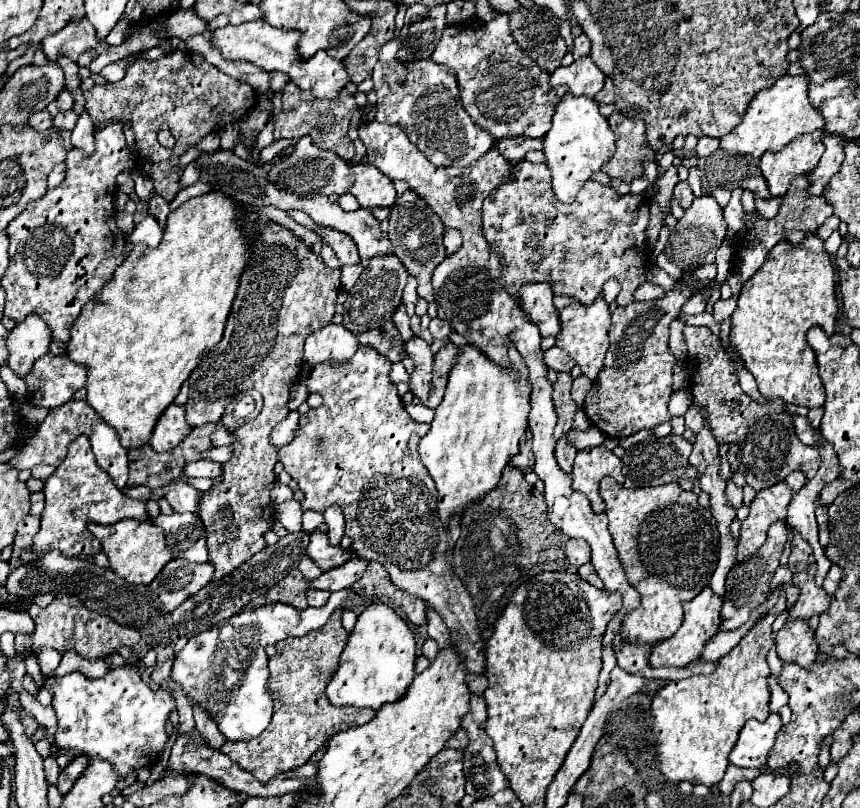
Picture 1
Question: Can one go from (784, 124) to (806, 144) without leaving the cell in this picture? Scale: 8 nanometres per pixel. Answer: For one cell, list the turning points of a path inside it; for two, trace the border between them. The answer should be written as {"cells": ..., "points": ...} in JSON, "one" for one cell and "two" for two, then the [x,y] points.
{"cells":"two","points":[[760,158],[766,152],[781,151],[785,145],[792,143],[793,139],[796,139],[798,136],[813,134],[815,131],[822,132]]}

